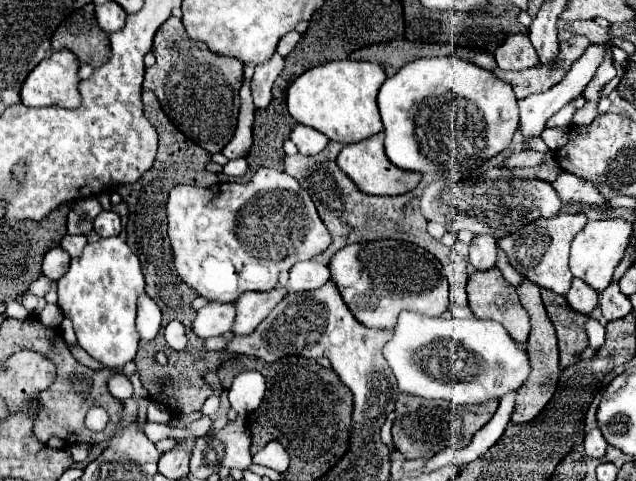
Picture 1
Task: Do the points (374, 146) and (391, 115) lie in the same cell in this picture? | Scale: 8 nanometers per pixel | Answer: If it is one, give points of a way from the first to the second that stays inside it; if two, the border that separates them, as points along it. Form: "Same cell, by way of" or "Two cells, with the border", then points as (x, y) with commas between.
Two cells, with the border (384, 131), (385, 153), (386, 156), (390, 159), (391, 165), (398, 166), (398, 168), (402, 170), (411, 170), (415, 173), (423, 173)

